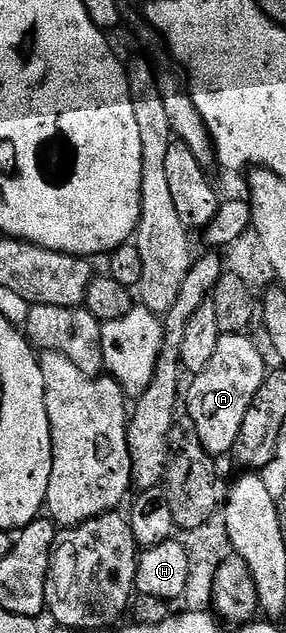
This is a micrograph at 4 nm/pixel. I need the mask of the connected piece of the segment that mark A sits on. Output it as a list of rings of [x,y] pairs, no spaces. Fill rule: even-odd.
[[[219,335],[216,342],[216,354],[212,354],[212,362],[202,372],[193,377],[190,384],[190,393],[185,393],[184,408],[188,413],[188,419],[194,425],[194,433],[198,435],[202,447],[210,453],[211,457],[226,456],[233,450],[237,435],[240,434],[240,428],[244,423],[244,416],[248,413],[248,408],[252,400],[256,397],[256,392],[260,390],[261,384],[266,380],[268,367],[266,360],[262,357],[262,352],[249,340],[250,336],[243,335]]]

